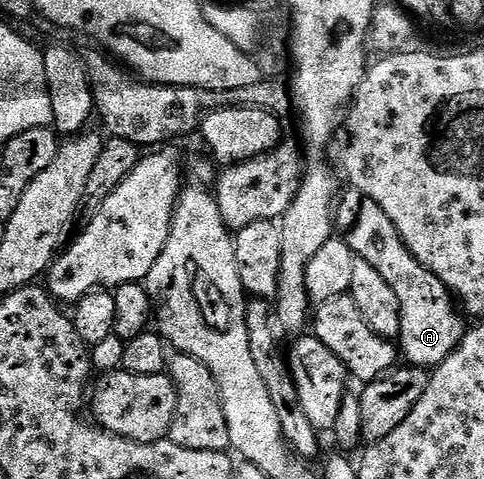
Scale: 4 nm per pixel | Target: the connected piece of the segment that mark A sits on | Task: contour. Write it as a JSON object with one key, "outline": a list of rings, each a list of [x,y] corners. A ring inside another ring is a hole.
{"outline":[[[345,190],[334,207],[334,227],[339,238],[350,245],[358,259],[374,265],[374,270],[394,289],[400,306],[398,347],[413,367],[435,369],[464,339],[465,316],[458,310],[457,300],[448,286],[428,267],[423,267],[402,241],[394,221],[382,213],[381,207],[366,193]]]}

